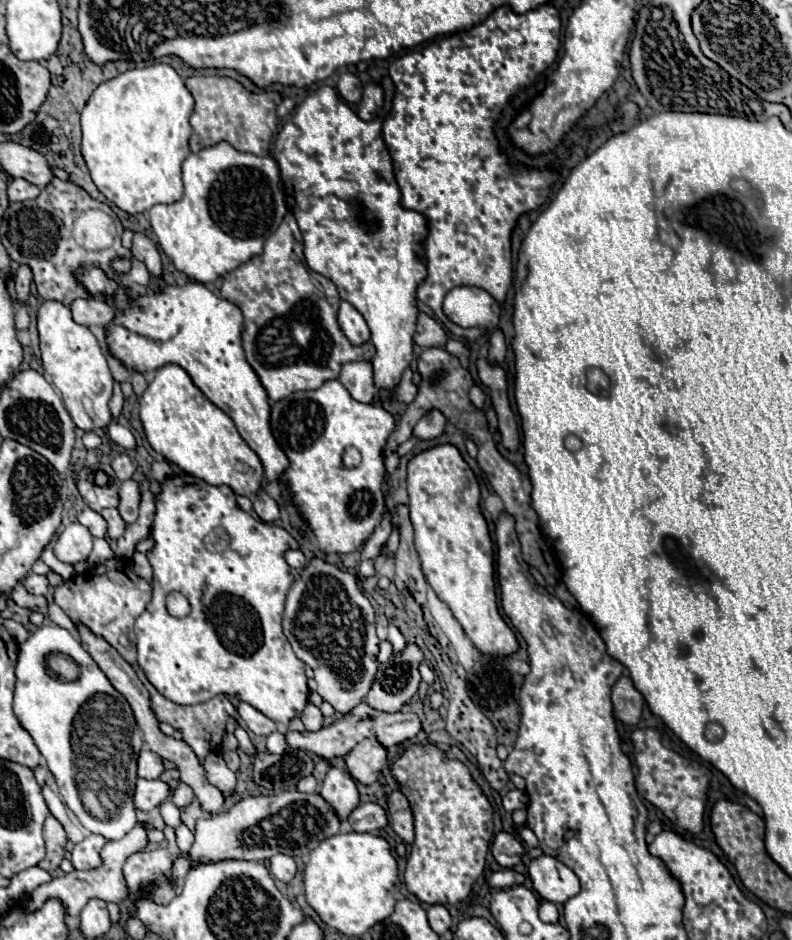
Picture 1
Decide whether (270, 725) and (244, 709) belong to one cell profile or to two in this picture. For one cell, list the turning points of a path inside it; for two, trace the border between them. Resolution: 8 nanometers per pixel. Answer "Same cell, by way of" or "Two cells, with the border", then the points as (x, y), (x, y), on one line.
Same cell, by way of (257, 719)

